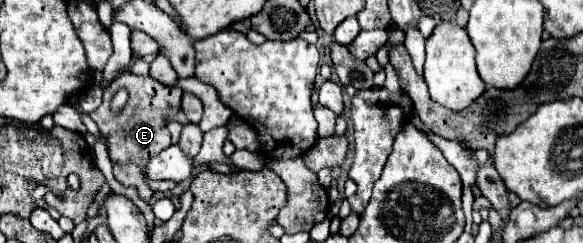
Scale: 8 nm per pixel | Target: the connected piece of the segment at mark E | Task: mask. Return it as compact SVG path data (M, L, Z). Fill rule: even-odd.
M125 72L117 80L113 80L103 90L103 104L91 112L93 122L99 126L103 138L109 146L109 156L115 162L135 162L143 168L149 158L163 152L167 146L171 146L171 136L167 130L167 120L175 118L175 114L181 108L181 90L179 88L167 88L153 80L151 76L135 76L131 72ZM119 88L125 88L129 92L127 104L121 108L119 114L111 112L111 100Z

